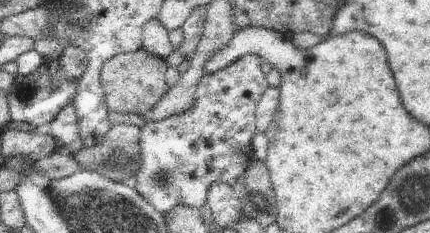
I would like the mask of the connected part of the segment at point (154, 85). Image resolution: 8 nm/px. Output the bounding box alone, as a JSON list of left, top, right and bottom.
[99,48,169,115]

